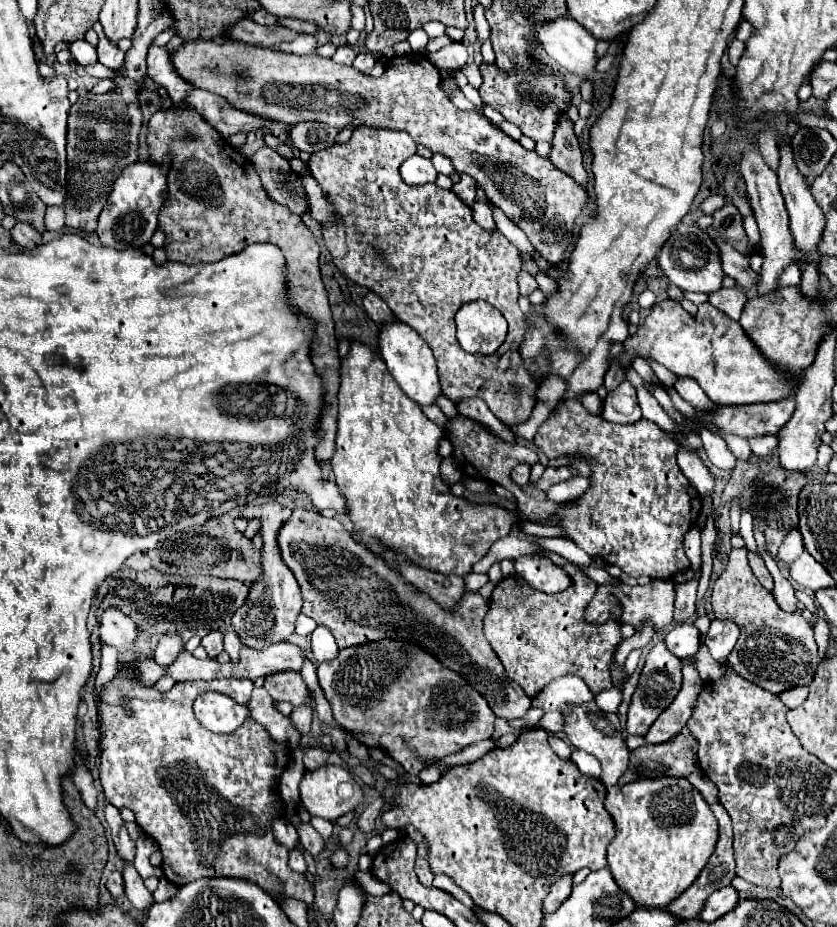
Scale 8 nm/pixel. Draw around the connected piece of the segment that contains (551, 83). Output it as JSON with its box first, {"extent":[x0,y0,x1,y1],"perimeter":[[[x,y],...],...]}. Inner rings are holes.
{"extent":[478,60,572,142],"perimeter":[[[532,60],[532,66],[528,66],[528,70],[512,70],[512,74],[504,74],[504,70],[500,70],[498,66],[482,62],[480,72],[482,86],[478,90],[484,104],[498,110],[508,122],[516,124],[522,134],[532,138],[534,142],[550,140],[554,136],[560,114],[564,114],[572,106],[572,94],[568,92],[564,74],[546,62]]]}

